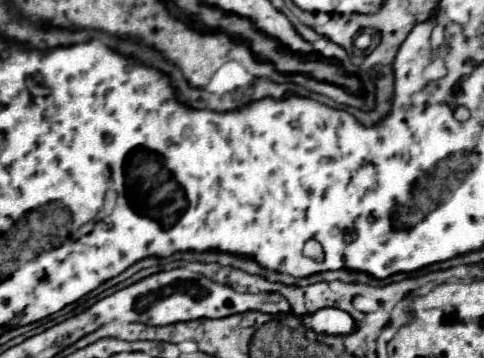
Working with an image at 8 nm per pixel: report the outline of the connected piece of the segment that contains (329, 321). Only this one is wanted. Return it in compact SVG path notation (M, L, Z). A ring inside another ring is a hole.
M334 307L318 309L312 315L302 315L300 321L304 327L324 335L348 335L356 329L354 319L346 311L334 309Z

